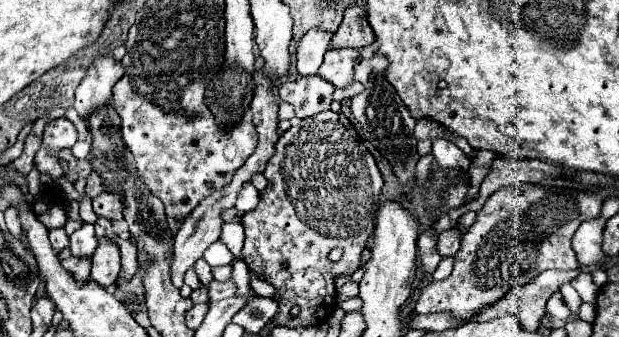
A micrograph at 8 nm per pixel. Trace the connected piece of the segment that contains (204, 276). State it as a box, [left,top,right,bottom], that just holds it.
[194,259,212,285]

